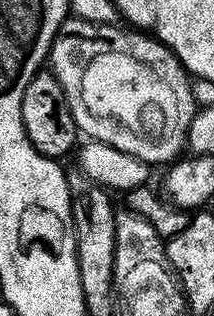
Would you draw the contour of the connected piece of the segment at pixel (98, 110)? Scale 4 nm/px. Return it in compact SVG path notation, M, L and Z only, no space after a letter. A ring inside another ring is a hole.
M68 18L59 26L49 56L49 70L57 77L69 105L76 128L87 134L88 140L113 145L121 153L129 153L150 164L155 151L151 139L159 139L159 151L168 155L168 160L180 158L187 140L187 131L193 121L197 104L191 92L192 80L179 58L164 43L135 29L122 31L119 25L109 23L90 23L84 19ZM151 115L159 115L159 127L151 124Z

